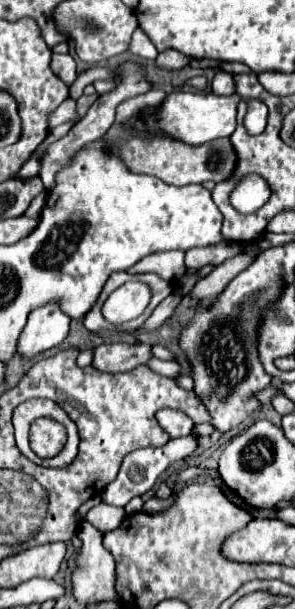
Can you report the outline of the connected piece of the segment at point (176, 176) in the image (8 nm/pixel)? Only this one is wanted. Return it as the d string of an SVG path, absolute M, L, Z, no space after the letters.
M152 89L119 104L113 126L101 138L103 142L109 144L109 152L119 156L131 172L157 176L159 180L163 180L165 184L171 184L171 186L182 187L185 184L201 184L205 180L215 180L215 182L229 180L235 172L235 166L237 166L237 162L235 162L237 154L235 154L235 148L229 138L217 138L217 140L211 140L211 142L205 142L199 146L191 146L191 144L175 140L163 132L157 132L151 138L145 138L139 132L129 130L129 122L131 122L133 114L137 114L145 107L159 105L165 96L166 93L163 90Z

